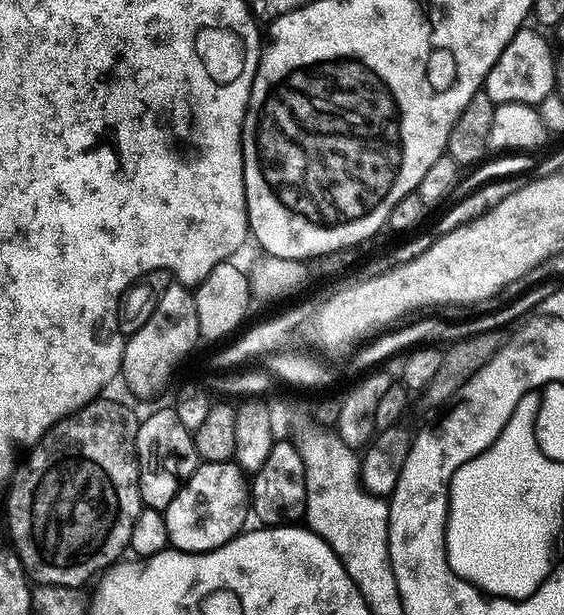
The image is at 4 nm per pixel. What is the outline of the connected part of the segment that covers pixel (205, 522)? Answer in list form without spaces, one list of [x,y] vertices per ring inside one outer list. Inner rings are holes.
[[[235,460],[205,461],[197,465],[163,510],[171,548],[184,553],[208,553],[226,544],[245,528],[244,512],[250,509],[250,495],[242,470]]]

